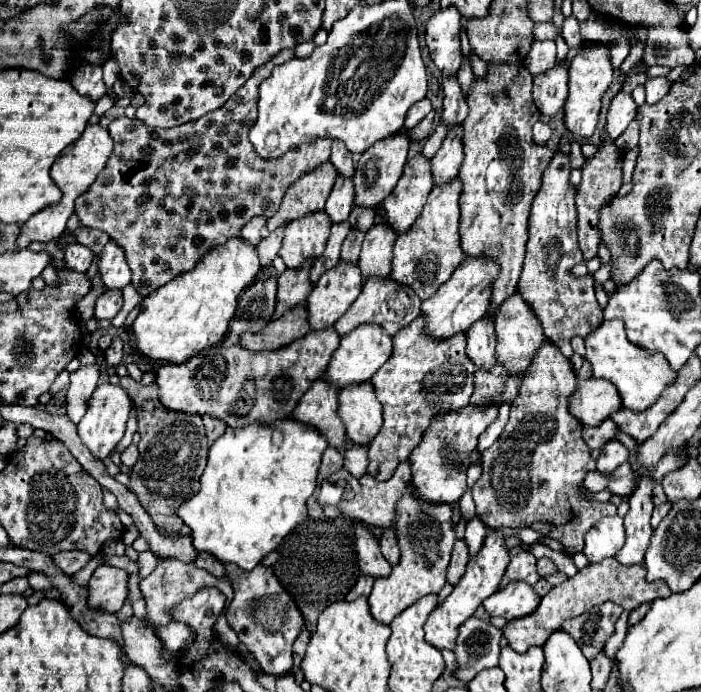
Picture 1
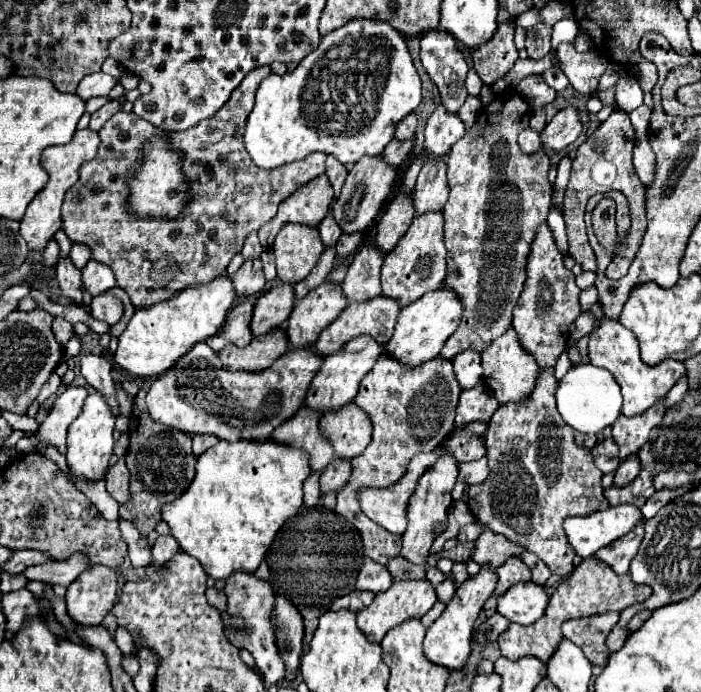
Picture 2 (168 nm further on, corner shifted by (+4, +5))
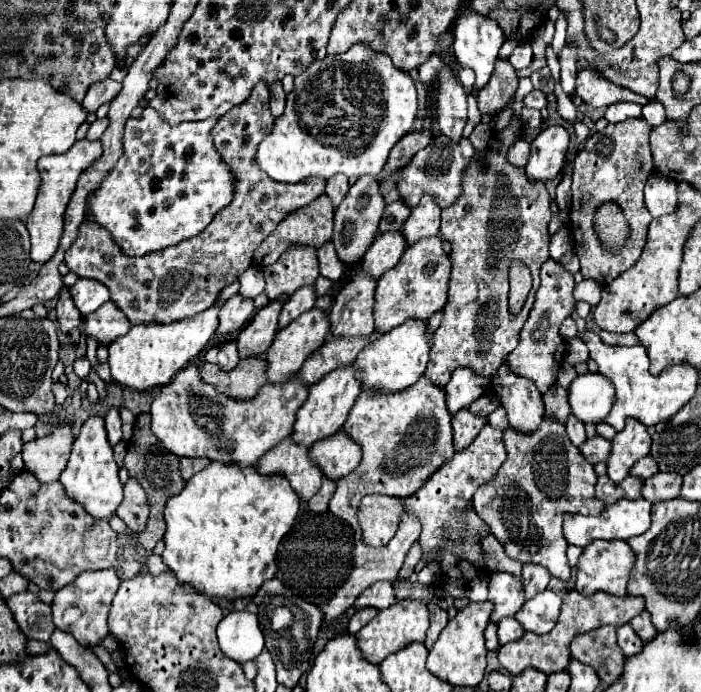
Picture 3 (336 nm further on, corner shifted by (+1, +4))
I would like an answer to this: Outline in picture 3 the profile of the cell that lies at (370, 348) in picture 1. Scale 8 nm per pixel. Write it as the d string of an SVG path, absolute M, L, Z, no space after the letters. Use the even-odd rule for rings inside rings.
M346 366L344 370L336 370L328 376L324 376L316 386L310 388L310 394L308 394L304 406L300 406L300 410L296 414L294 432L290 436L292 442L310 448L314 442L330 438L332 434L340 432L340 428L346 422L348 412L354 406L358 394L360 394L360 384L354 378L354 366Z

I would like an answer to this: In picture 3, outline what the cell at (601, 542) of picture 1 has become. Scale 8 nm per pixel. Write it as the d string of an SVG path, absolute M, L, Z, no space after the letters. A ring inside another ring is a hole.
M622 498L614 504L608 504L600 516L566 516L564 520L564 536L574 546L588 546L592 540L628 540L648 530L650 526L650 508L652 504L644 498L628 500Z

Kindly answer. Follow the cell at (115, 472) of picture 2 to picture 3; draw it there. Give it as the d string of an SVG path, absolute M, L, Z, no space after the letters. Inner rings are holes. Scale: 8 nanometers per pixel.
M130 478L128 484L124 486L124 500L118 506L116 514L120 520L124 520L124 524L132 532L142 532L146 528L150 504L148 504L148 496L146 496L144 488L136 480Z

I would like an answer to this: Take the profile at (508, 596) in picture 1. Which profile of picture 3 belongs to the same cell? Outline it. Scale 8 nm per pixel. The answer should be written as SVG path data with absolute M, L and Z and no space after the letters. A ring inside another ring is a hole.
M544 590L524 602L520 614L516 614L516 620L528 632L548 634L558 622L560 606L562 606L562 598L550 590Z

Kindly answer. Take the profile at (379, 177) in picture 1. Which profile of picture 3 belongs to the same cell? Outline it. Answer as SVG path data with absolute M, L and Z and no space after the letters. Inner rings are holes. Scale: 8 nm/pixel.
M368 176L358 178L350 186L348 196L336 208L336 214L334 214L332 244L334 244L336 254L338 254L342 264L350 266L350 264L356 264L362 260L368 246L374 242L374 238L378 234L378 222L382 218L382 212L384 212L384 198L380 196L380 188L378 188L376 178L368 178Z

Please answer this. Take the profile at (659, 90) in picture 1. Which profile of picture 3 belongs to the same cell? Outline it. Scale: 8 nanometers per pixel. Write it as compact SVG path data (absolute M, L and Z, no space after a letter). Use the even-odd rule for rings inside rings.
M620 102L620 104L608 106L604 118L606 118L608 122L612 122L612 124L622 122L622 120L626 120L626 118L640 118L640 106L628 104L628 102Z

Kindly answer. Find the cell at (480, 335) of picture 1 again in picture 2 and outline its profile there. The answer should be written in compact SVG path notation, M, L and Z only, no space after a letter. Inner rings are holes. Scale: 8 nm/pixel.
M473 349L461 351L457 357L453 357L453 365L457 371L457 381L461 381L461 389L471 389L473 385L477 385L477 381L483 381L479 351Z

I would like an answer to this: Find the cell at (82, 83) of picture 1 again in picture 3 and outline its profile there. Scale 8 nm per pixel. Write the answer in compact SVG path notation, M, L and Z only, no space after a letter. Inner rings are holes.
M106 78L104 82L96 82L96 86L90 86L88 88L88 94L82 102L82 108L86 112L96 112L102 104L106 102L112 102L116 98L116 94L122 90L122 84Z

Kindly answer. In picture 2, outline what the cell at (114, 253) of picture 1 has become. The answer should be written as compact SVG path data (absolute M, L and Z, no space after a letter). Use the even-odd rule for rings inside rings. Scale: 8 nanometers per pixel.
M89 259L87 265L83 267L83 287L95 297L101 295L103 291L115 287L115 275L109 265L103 265L99 261Z

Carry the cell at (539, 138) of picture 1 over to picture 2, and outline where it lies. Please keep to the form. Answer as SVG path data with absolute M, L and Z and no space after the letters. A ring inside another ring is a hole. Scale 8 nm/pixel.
M531 127L523 129L519 135L519 145L523 153L537 153L541 149L541 133Z

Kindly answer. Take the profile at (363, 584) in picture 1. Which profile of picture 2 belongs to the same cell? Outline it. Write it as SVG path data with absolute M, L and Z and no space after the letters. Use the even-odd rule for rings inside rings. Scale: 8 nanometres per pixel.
M355 589L355 591L351 591L349 595L345 595L345 597L341 597L341 599L337 599L333 605L331 605L331 609L353 609L355 613L357 611L361 611L363 607L367 607L371 601L373 601L373 593L369 593L369 591L359 591L359 589Z

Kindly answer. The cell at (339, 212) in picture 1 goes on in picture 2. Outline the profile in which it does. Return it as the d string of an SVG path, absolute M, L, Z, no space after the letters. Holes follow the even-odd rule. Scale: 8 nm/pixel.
M329 209L329 213L325 215L325 219L321 221L319 225L319 233L321 233L321 239L325 245L335 245L339 235L341 235L341 227L337 225L335 217L333 217L333 209Z

